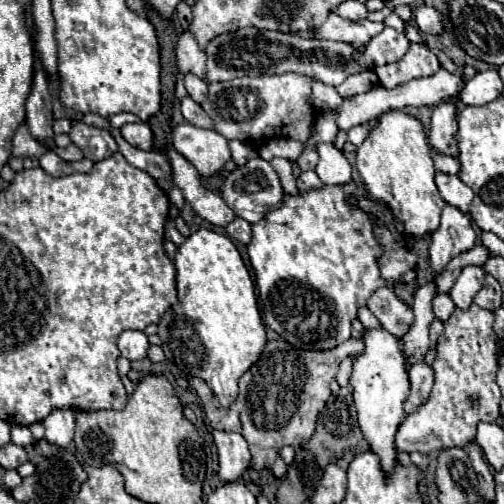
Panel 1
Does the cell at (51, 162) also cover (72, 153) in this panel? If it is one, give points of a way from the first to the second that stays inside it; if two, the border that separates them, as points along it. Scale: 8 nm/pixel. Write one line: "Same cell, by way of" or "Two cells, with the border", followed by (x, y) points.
Two cells, with the border (54, 150), (63, 160), (66, 160), (67, 162), (78, 162), (85, 158)

